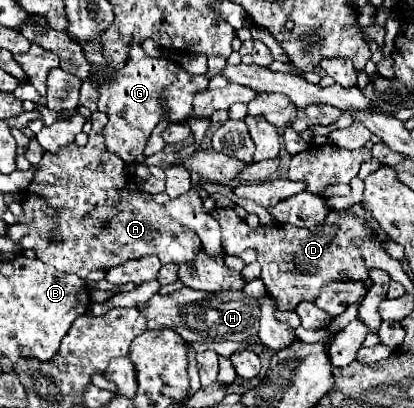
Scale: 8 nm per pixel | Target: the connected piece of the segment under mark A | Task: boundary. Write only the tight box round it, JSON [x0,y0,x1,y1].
[16,112,202,278]

